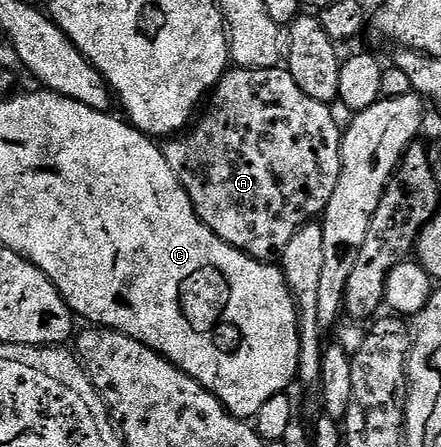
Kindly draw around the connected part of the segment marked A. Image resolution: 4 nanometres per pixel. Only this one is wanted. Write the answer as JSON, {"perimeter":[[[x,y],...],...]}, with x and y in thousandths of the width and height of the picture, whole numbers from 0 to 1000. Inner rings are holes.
{"perimeter":[[[535,150],[510,163],[508,174],[481,201],[469,219],[467,242],[451,255],[454,273],[449,273],[449,262],[424,302],[399,302],[370,318],[372,353],[376,365],[385,365],[385,383],[395,383],[395,391],[404,391],[404,409],[413,409],[422,436],[431,436],[431,454],[440,463],[449,490],[458,490],[458,499],[467,499],[467,508],[476,508],[476,517],[485,517],[485,526],[494,526],[512,546],[528,548],[533,557],[544,557],[558,573],[571,575],[580,584],[617,588],[633,577],[639,562],[649,562],[649,544],[658,544],[658,535],[667,535],[667,517],[676,517],[685,506],[732,479],[739,454],[748,454],[748,436],[757,436],[757,418],[766,418],[776,280],[762,273],[753,242],[751,233],[721,221],[703,221],[703,213],[694,213],[694,204],[685,204],[685,195],[676,195],[676,186],[667,186],[651,152],[549,154]]]}

